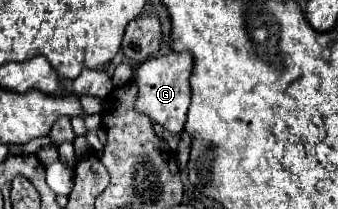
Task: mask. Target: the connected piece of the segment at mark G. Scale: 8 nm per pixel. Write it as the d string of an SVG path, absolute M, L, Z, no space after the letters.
M168 53L160 57L150 57L134 67L134 83L138 85L138 97L134 101L134 109L140 115L150 117L160 123L170 133L180 133L186 123L186 113L190 105L190 83L188 77L192 73L190 53Z

